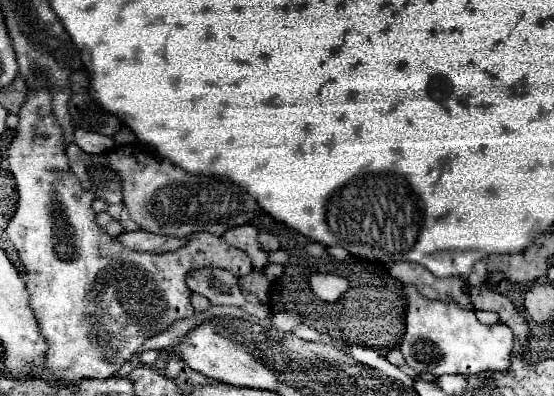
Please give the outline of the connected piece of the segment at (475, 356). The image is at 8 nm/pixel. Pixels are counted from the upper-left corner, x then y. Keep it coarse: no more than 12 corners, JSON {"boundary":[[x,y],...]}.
{"boundary":[[413,285],[399,351],[415,373],[509,367],[513,333]]}

